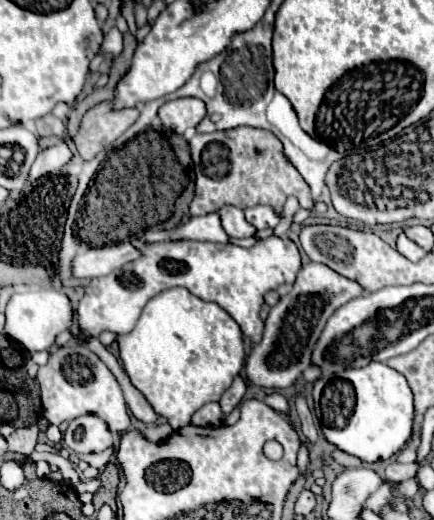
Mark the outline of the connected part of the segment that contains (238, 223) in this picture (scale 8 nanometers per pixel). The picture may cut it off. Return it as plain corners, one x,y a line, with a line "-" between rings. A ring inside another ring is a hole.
223,206
223,208
219,208
219,216
221,216
223,230
231,238
249,238
249,236
255,234
255,228
245,220
241,208
237,208
237,206

